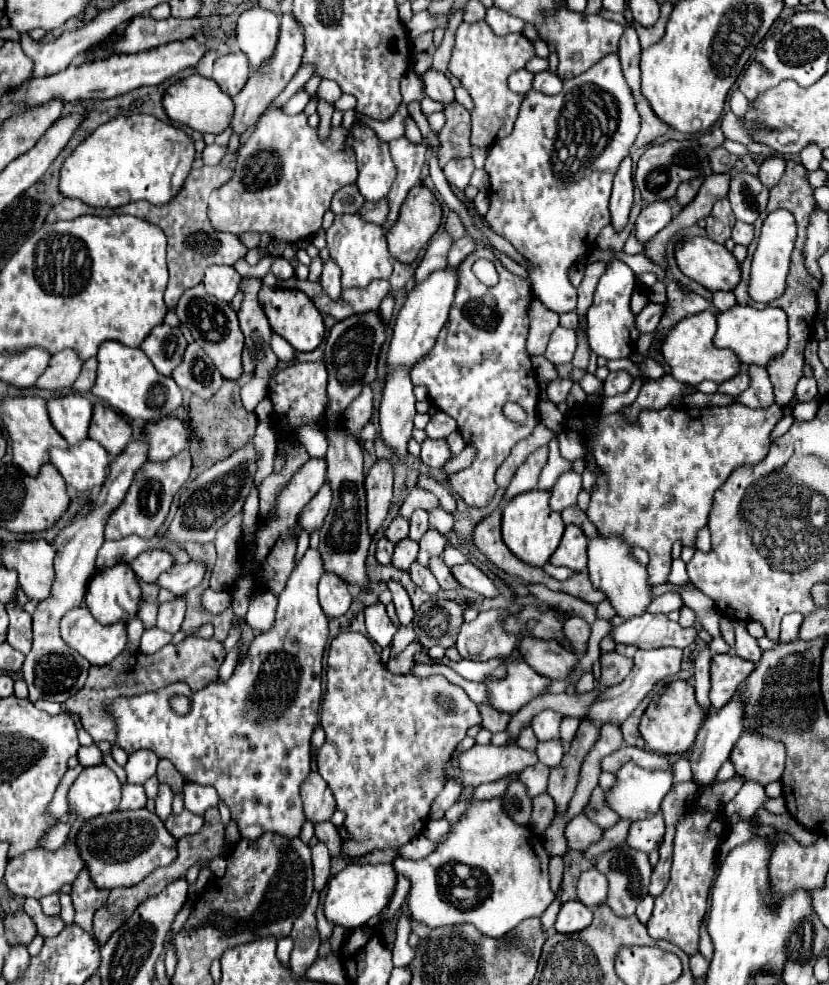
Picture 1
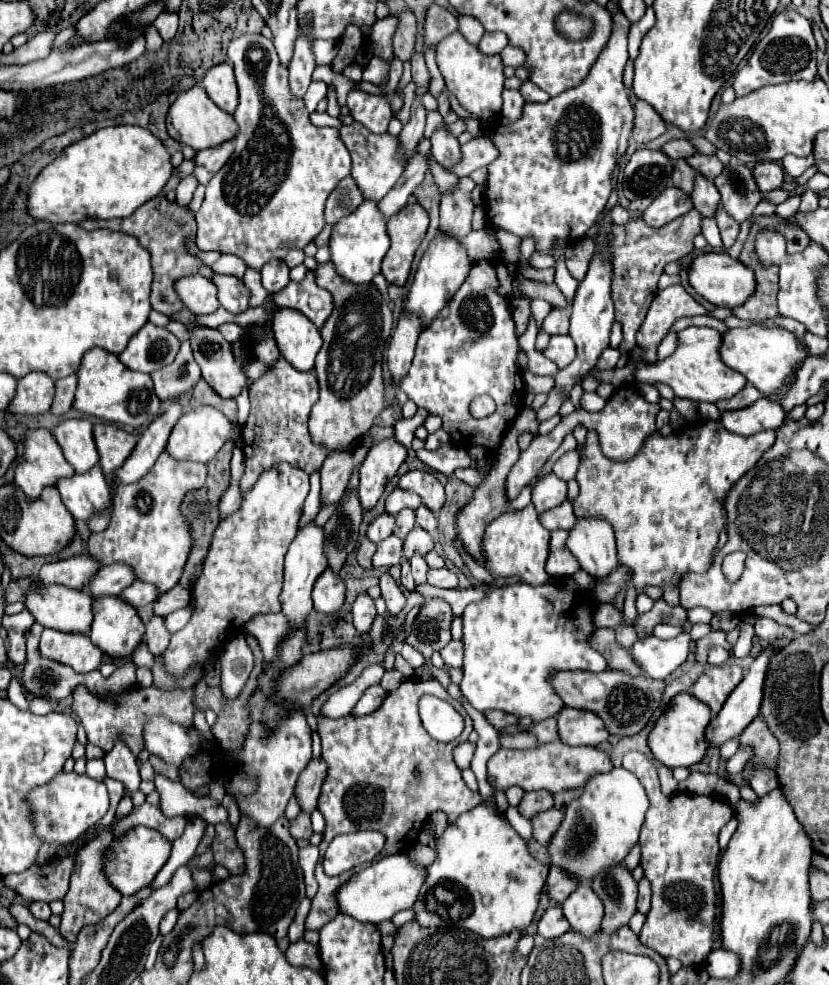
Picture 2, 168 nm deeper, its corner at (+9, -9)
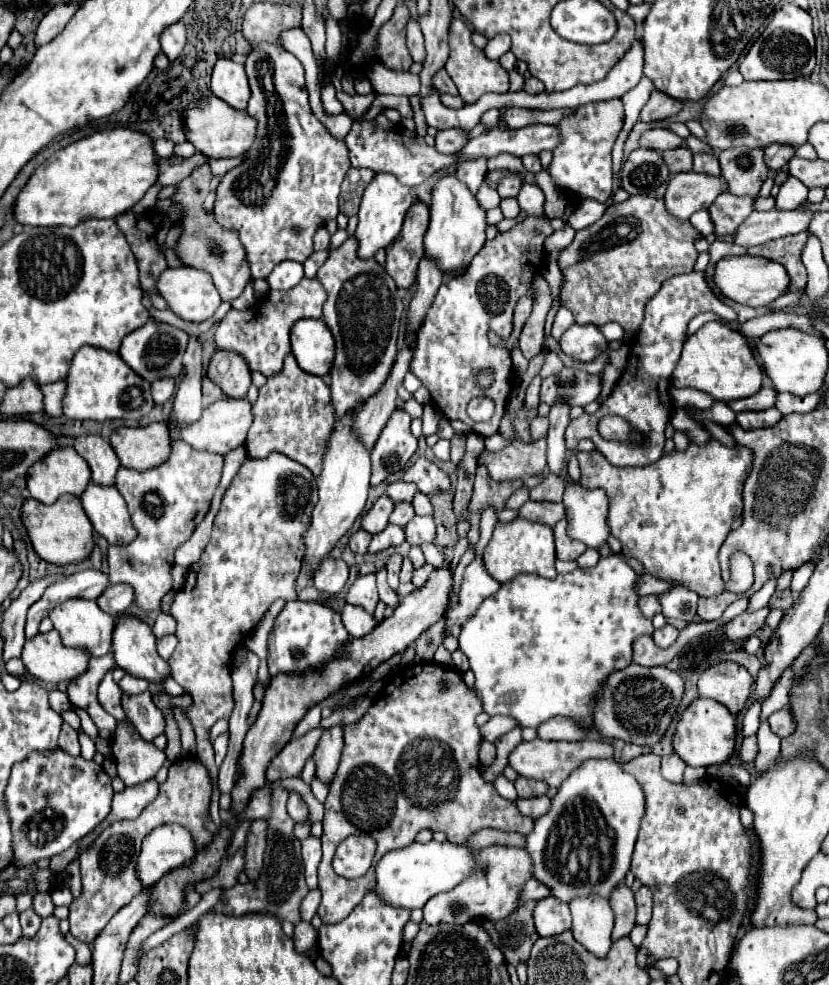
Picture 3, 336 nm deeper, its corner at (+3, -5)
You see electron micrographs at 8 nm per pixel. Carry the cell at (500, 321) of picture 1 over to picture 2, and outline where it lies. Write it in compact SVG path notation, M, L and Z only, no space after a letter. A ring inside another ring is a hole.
M492 260L474 262L466 282L460 286L460 290L452 296L452 300L438 312L434 322L422 330L416 354L412 360L412 366L402 378L400 390L408 394L410 400L414 400L420 408L428 410L430 414L436 414L444 422L444 430L450 434L452 442L462 444L480 444L488 452L496 452L502 436L510 422L518 416L524 402L524 386L522 386L522 372L518 368L518 340L514 336L514 322L508 308L508 302L496 292L498 290L498 278L496 278L496 266ZM488 394L496 402L496 412L486 418L472 418L468 412L470 402L476 396Z

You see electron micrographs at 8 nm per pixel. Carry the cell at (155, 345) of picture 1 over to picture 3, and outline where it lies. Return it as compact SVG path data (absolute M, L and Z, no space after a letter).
M148 320L144 326L138 330L130 332L120 346L120 356L122 360L140 376L154 380L154 378L164 378L164 376L178 376L182 370L182 356L188 344L188 334L156 320Z

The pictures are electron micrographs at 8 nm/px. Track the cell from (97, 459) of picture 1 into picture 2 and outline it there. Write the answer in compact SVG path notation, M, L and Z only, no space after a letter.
M94 466L86 474L74 474L60 480L58 492L76 520L88 522L94 514L106 512L112 506L108 482L100 466Z

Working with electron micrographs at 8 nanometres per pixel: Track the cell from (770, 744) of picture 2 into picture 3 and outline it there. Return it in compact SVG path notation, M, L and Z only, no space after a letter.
M782 708L778 712L774 712L770 718L768 718L768 724L772 728L772 732L780 738L786 738L794 732L794 722L792 722L792 714L788 708Z

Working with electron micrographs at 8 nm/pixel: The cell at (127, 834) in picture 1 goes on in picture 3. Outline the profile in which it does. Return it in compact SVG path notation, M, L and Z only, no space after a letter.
M164 824L154 828L142 842L136 876L144 886L154 886L166 872L196 856L192 836L182 826Z

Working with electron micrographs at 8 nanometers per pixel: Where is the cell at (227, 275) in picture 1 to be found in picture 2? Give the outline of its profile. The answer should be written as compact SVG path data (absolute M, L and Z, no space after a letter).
M200 274L178 278L176 290L182 304L194 314L210 314L220 306L216 298L216 286Z

